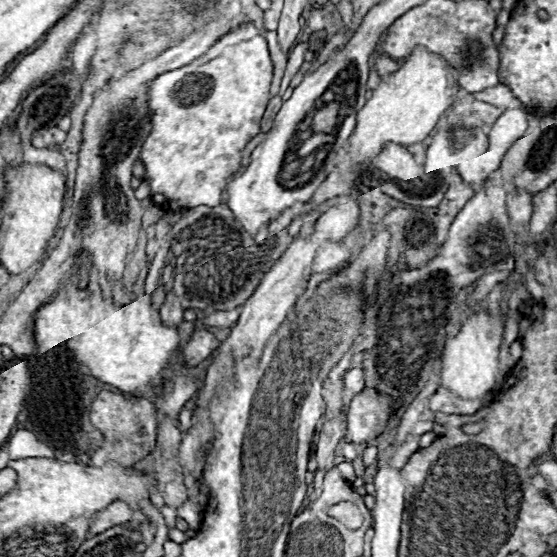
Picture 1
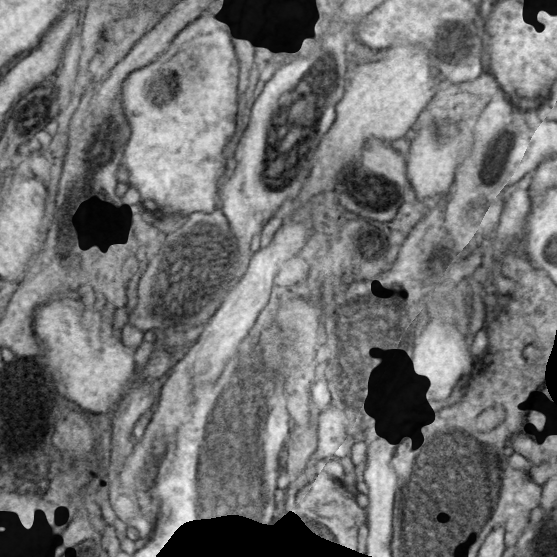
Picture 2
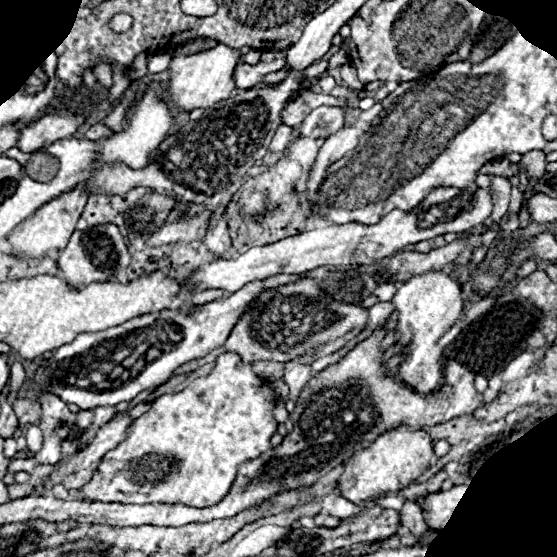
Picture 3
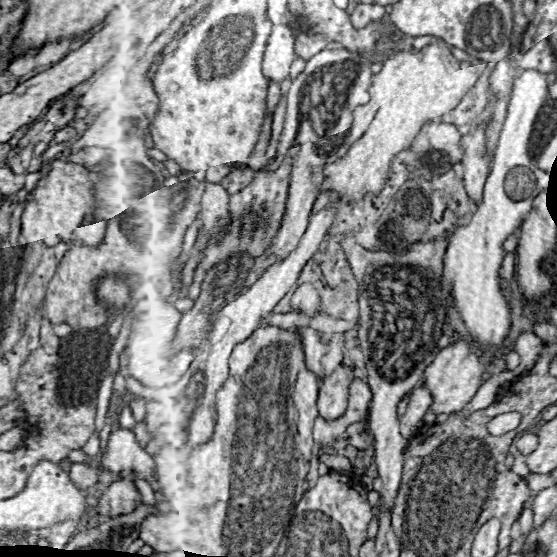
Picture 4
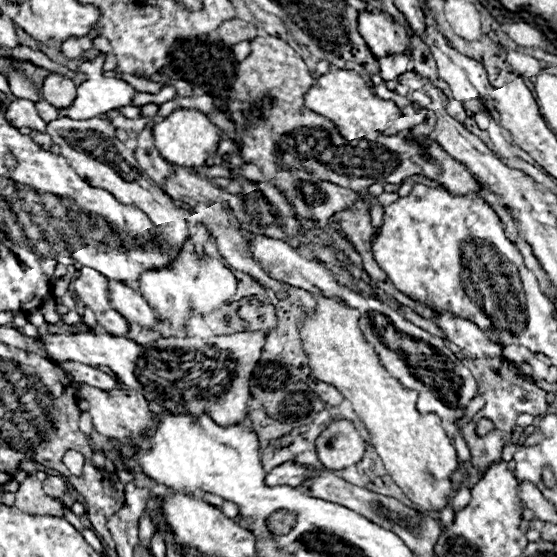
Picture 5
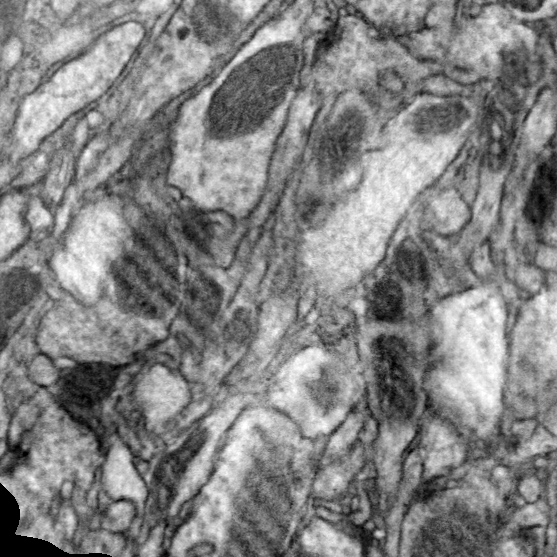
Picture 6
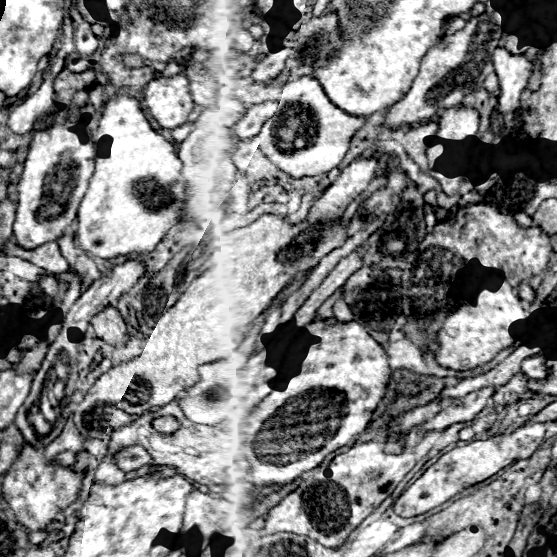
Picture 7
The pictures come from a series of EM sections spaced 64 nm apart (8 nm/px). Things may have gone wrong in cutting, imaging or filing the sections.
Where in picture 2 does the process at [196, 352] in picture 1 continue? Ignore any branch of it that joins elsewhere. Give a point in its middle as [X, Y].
[158, 366]

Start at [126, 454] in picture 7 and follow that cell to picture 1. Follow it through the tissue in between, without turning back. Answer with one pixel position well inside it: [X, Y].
[463, 31]

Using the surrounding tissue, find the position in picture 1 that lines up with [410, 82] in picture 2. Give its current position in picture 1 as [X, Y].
[428, 92]

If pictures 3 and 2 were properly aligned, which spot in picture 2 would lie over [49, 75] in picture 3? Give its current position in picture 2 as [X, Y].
[550, 265]

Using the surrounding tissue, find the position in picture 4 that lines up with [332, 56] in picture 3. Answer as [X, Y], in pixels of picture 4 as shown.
[367, 465]

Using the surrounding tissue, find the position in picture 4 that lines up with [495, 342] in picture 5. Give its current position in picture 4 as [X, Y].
[274, 38]

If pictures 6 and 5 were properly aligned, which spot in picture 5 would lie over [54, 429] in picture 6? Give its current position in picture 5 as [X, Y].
[167, 31]

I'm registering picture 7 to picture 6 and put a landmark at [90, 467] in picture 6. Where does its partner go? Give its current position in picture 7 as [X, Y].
[541, 95]

